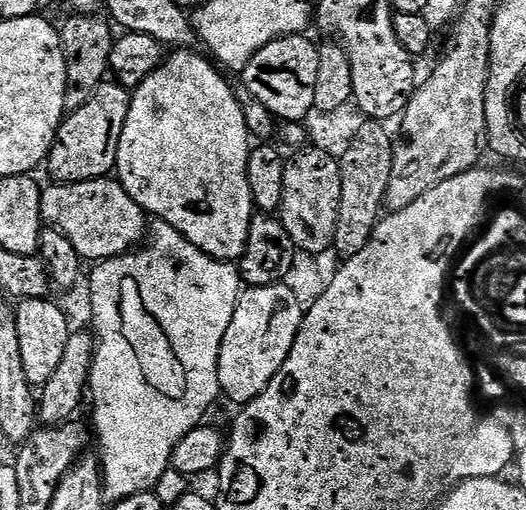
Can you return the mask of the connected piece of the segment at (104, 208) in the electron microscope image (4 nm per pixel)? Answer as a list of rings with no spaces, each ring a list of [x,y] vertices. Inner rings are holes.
[[[115,178],[86,180],[72,184],[48,183],[42,189],[40,214],[69,242],[84,261],[98,262],[124,256],[144,243],[149,232],[149,220],[143,208],[125,192]]]

